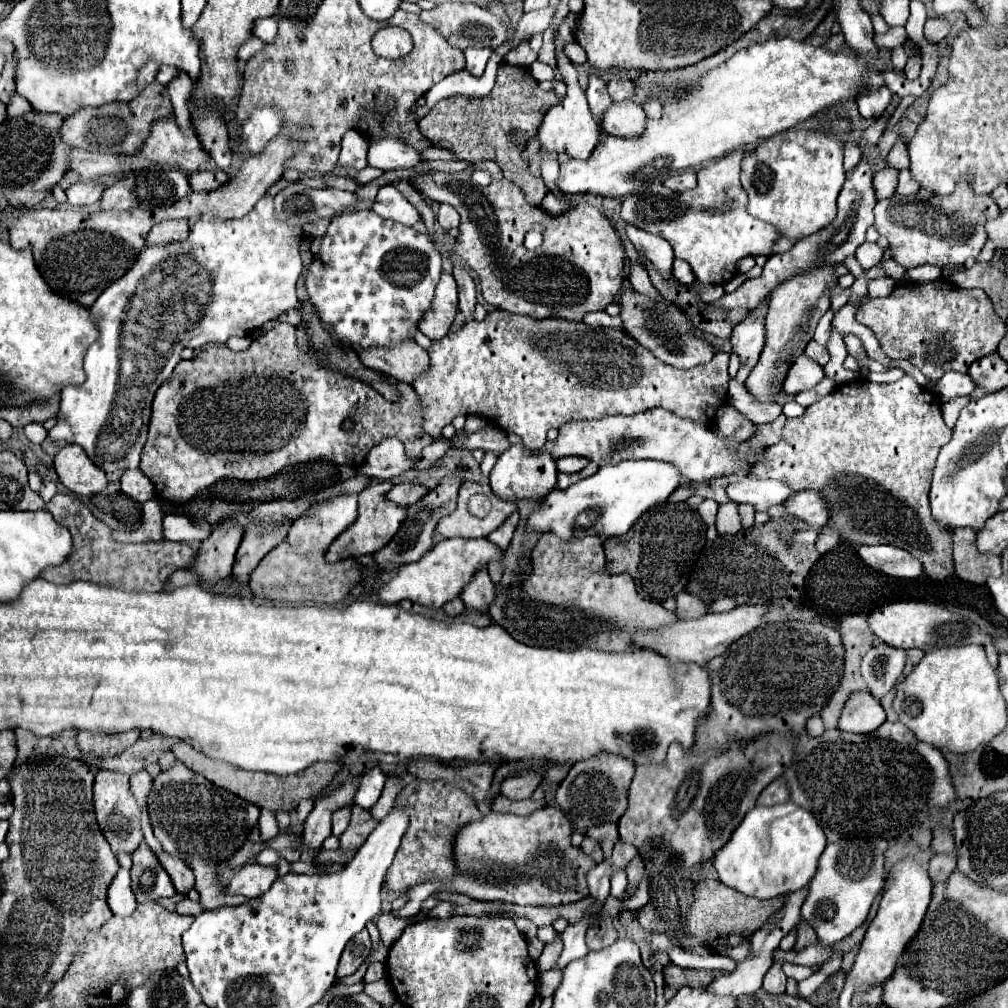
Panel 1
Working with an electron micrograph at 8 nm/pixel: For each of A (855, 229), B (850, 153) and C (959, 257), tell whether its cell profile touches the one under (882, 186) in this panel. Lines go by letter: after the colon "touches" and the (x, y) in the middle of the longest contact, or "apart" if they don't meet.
A: touches (873, 189)
B: apart
C: touches (887, 198)

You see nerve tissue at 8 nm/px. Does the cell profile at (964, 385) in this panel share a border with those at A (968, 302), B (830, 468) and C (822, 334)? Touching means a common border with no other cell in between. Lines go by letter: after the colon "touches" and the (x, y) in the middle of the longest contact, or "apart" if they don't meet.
A: touches (951, 370)
B: touches (937, 395)
C: apart

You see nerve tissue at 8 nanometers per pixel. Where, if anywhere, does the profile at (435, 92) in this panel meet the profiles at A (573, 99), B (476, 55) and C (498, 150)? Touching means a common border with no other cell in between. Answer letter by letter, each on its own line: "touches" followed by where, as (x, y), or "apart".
A: apart
B: touches (483, 70)
C: touches (465, 95)

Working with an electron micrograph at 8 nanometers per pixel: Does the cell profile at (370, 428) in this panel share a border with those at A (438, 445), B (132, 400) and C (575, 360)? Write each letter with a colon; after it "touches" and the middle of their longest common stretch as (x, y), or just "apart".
A: touches (424, 447)
B: touches (150, 413)
C: touches (420, 413)

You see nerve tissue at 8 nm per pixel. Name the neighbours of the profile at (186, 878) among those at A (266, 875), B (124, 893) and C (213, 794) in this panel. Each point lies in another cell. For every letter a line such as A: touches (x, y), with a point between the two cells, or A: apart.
A: apart
B: apart
C: touches (185, 863)

